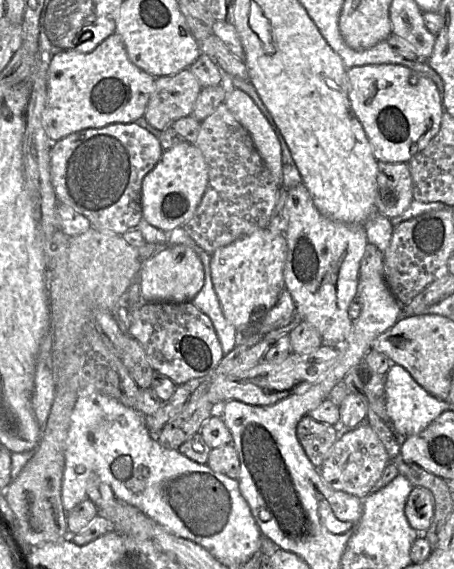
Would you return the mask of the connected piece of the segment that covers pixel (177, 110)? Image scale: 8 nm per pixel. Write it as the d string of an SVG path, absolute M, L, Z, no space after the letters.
M189 68L174 75L158 77L143 116L151 126L162 131L173 121L192 114L201 90L202 85Z

